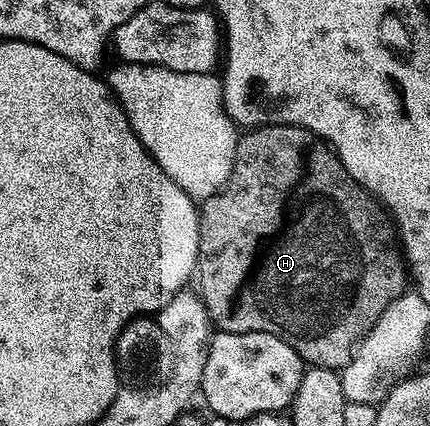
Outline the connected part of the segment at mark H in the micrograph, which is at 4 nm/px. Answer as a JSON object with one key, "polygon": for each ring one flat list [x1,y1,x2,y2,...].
{"polygon":[[261,126,251,128,240,137,233,160,233,172,229,180,213,196,201,203,199,212,199,260,197,263,197,293,207,306,212,323,222,333,244,334,245,332,269,332,301,355,308,367,320,366,330,370,343,371,355,355,359,341,381,320,381,312,397,300,409,286,409,267,405,261,397,227,385,207,374,198,341,164,328,143,316,138,300,126]]}

